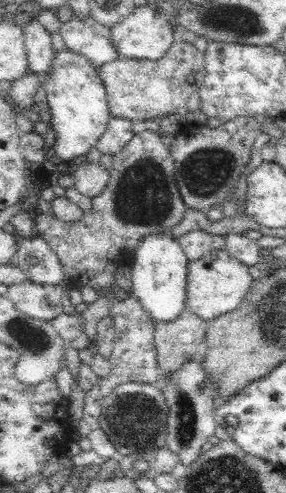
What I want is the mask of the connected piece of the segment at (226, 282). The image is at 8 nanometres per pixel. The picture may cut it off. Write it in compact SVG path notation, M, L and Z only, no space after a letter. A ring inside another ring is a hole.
M211 247L203 258L189 263L187 276L186 307L205 322L228 314L241 306L252 286L249 267L229 255L226 248Z

